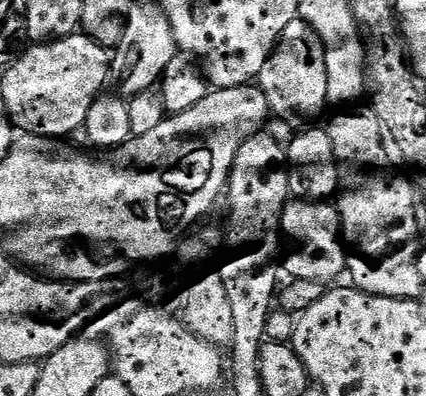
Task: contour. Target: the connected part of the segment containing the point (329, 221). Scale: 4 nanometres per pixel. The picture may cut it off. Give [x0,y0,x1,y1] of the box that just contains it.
[281,199,347,286]

